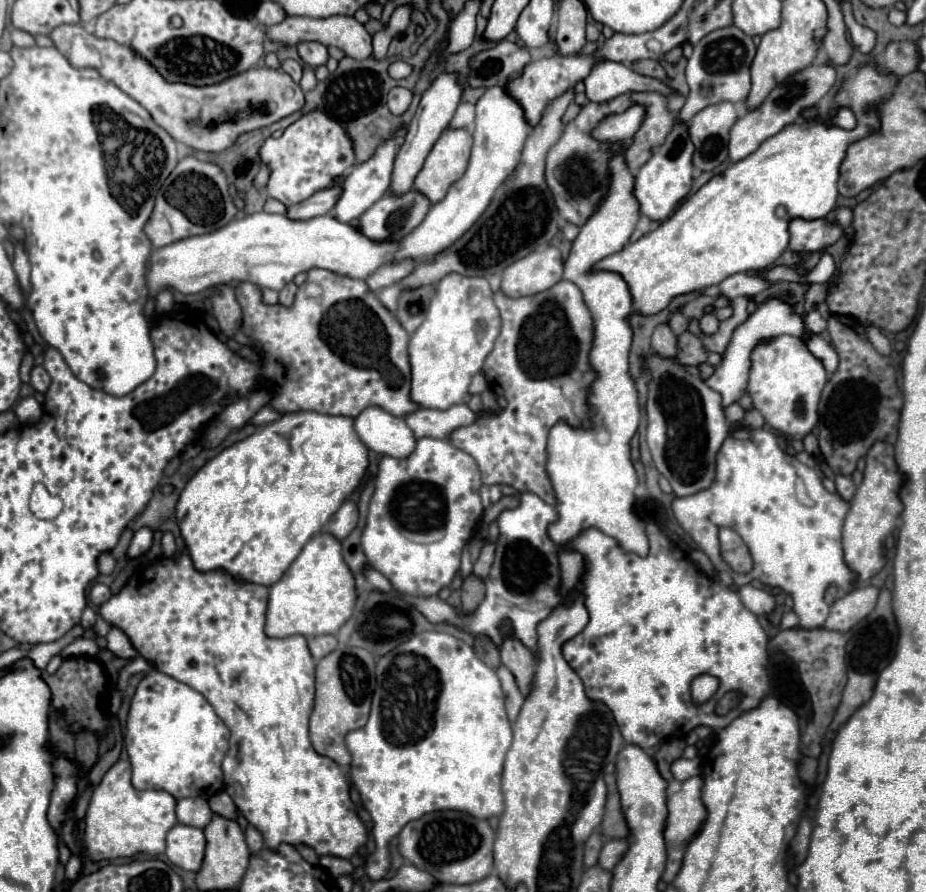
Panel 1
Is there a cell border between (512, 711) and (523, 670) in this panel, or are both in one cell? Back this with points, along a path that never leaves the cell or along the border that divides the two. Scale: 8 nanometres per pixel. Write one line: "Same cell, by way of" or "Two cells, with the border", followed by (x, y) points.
Two cells, with the border (502, 664), (505, 665), (505, 667), (508, 667), (515, 674), (517, 685), (519, 686), (521, 693), (523, 693), (523, 695), (525, 696)

